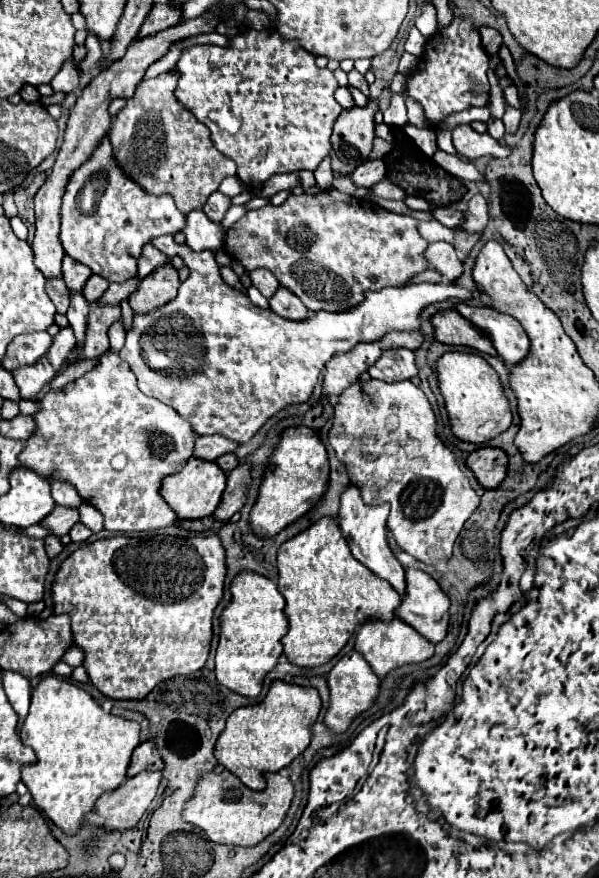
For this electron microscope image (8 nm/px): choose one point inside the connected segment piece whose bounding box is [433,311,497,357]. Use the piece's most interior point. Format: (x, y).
(451, 328)

